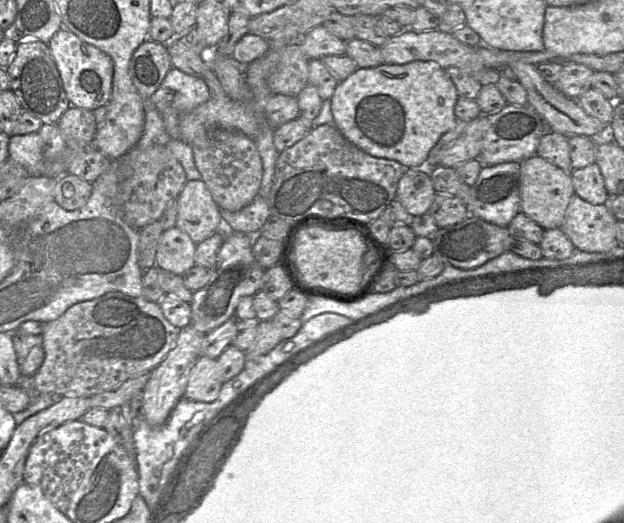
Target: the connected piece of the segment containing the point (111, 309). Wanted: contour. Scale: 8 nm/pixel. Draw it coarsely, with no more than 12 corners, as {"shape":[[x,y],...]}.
{"shape":[[112,291],[42,332],[18,387],[91,397],[158,366],[180,329]]}

